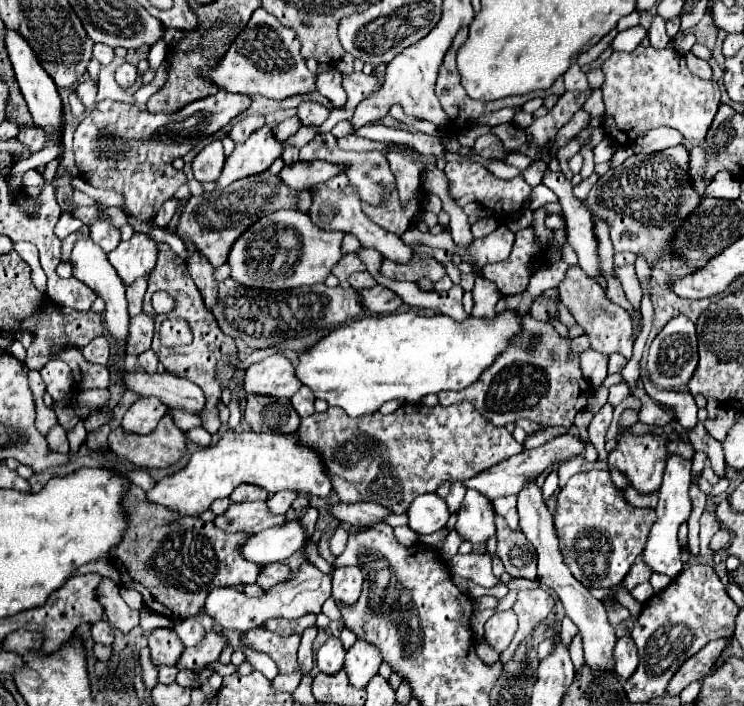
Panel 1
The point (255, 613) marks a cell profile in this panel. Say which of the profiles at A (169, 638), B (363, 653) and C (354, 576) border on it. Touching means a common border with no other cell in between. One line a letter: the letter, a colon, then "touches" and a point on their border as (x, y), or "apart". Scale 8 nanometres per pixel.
A: apart
B: apart
C: touches (331, 586)

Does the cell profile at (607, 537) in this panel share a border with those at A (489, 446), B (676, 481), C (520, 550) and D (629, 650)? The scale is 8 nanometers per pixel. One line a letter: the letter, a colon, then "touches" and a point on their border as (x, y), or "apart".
A: apart
B: touches (648, 531)
C: apart
D: apart

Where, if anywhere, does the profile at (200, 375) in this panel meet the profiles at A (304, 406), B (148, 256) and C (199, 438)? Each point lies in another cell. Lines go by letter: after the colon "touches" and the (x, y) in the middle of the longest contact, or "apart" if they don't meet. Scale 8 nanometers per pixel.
A: apart
B: touches (156, 259)
C: touches (206, 430)

